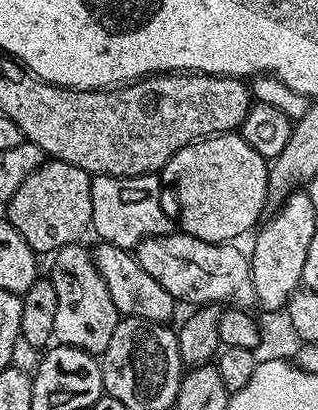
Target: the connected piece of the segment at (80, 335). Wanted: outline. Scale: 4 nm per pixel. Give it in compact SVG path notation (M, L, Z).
M81 242L68 244L51 256L51 279L55 286L55 299L59 301L55 310L53 340L57 344L81 348L84 352L104 354L111 342L111 334L115 334L115 326L123 317L111 300L111 290L107 290L107 282L103 282L99 274L92 251L83 245Z

